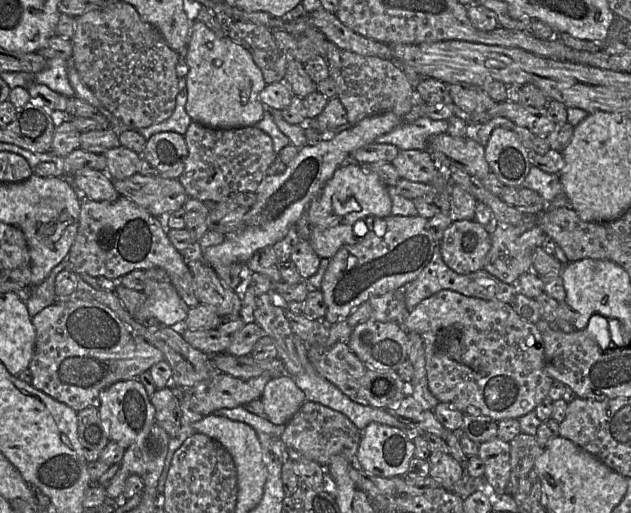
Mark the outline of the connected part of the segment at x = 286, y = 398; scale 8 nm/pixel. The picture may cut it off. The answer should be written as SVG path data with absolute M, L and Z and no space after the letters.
M288 374L272 377L260 400L266 419L275 425L285 425L306 401L305 394Z

